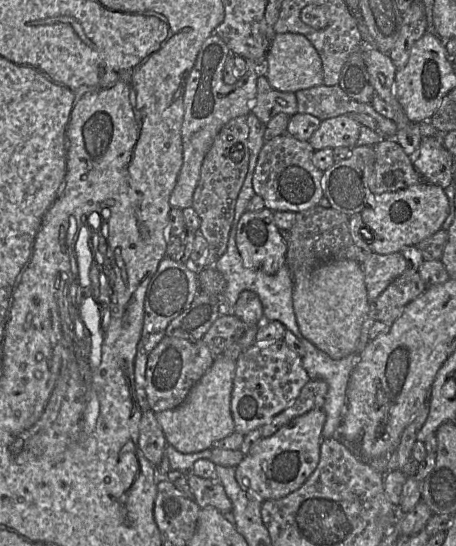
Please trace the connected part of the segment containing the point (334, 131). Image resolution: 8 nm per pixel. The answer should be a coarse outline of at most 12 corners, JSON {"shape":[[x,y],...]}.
{"shape":[[349,115],[321,121],[315,151],[356,146],[361,125]]}

